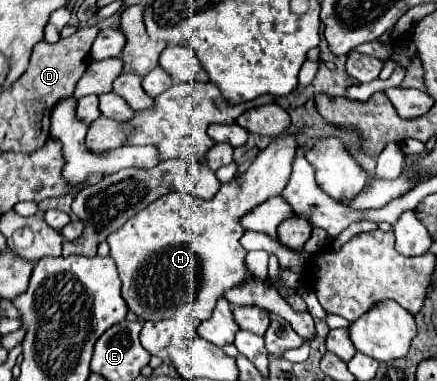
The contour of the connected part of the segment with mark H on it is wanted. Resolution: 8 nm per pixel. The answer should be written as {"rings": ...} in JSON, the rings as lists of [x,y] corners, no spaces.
{"rings":[[[290,135],[280,137],[272,141],[264,151],[260,151],[254,163],[242,175],[236,175],[232,181],[224,183],[214,199],[204,201],[188,193],[174,191],[156,199],[152,205],[148,205],[136,217],[132,217],[132,221],[128,221],[124,227],[112,233],[108,237],[110,255],[116,261],[116,267],[120,269],[122,297],[128,309],[136,313],[142,321],[162,321],[174,317],[190,317],[206,321],[208,317],[212,317],[216,301],[224,297],[224,291],[238,287],[248,277],[248,269],[244,263],[246,249],[240,245],[240,237],[244,235],[246,229],[240,225],[240,219],[266,199],[276,197],[284,191],[292,171],[294,157],[296,157],[294,137]]]}

